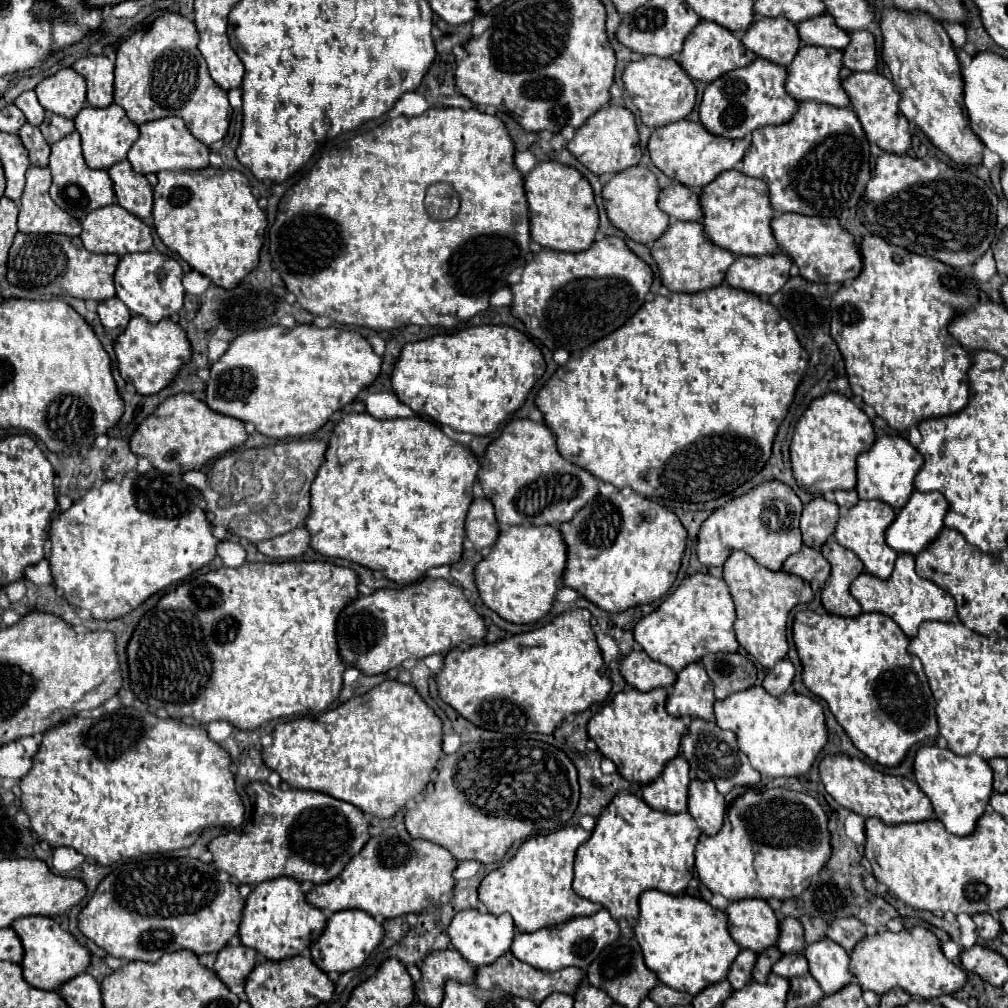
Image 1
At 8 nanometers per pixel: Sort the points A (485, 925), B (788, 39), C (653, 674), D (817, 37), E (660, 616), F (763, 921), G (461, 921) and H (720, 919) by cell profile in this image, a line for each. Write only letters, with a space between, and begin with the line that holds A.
A G
B
C
D
E
F
H

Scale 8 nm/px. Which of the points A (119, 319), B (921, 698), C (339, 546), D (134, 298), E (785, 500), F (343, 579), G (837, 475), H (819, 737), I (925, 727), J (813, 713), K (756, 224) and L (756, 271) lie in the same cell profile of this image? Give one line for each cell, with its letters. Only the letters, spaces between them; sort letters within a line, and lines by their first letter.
A
B I
C
D
E
F
G
H J
K
L

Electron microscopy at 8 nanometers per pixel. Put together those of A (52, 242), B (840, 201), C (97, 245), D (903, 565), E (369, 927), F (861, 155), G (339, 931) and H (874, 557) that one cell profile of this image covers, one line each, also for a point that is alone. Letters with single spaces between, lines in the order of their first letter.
A
B F
C
D
E G
H

